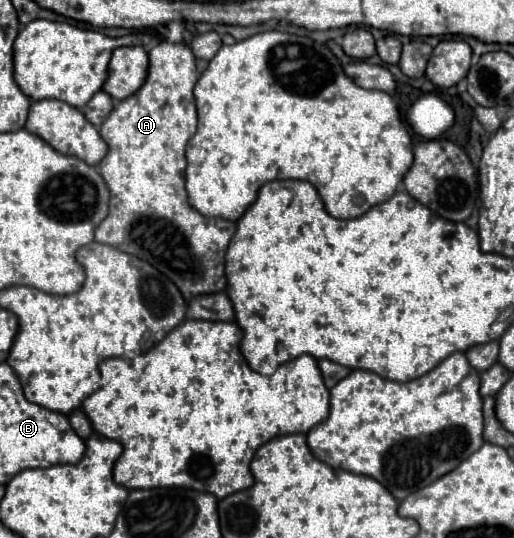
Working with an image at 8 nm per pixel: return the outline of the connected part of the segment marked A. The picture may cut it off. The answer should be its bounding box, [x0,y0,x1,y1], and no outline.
[95,41,237,301]

